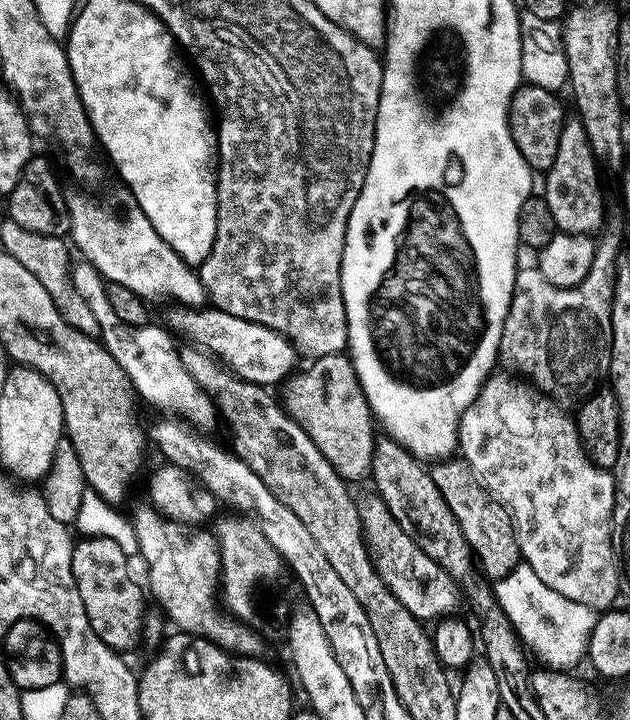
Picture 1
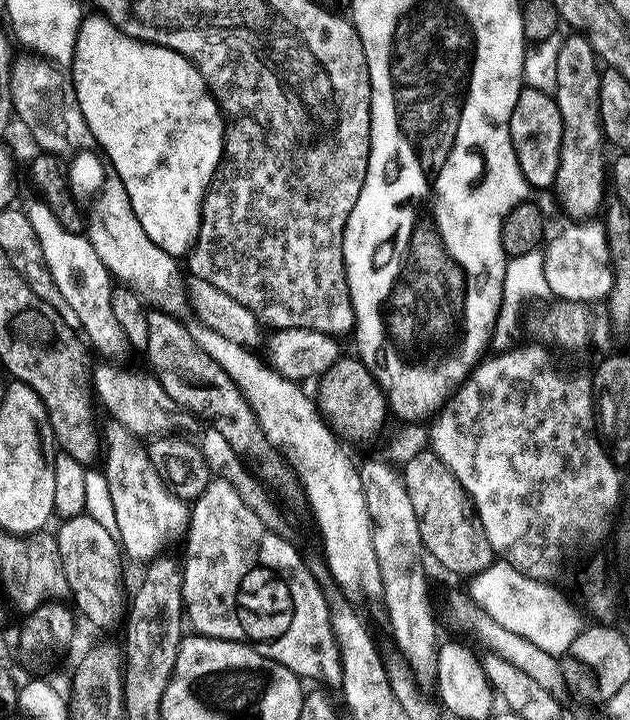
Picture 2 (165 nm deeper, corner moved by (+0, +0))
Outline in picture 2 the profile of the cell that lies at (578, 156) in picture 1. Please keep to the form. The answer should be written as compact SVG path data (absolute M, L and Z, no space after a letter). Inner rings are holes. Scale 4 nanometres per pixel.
M570 34L564 36L558 50L558 82L555 97L558 110L562 114L562 150L560 165L554 185L554 192L560 195L560 204L572 222L584 222L605 203L606 160L604 148L606 141L600 128L600 74L594 50L587 35Z

